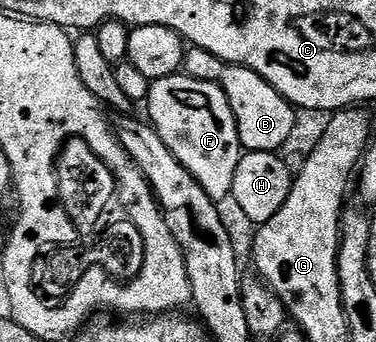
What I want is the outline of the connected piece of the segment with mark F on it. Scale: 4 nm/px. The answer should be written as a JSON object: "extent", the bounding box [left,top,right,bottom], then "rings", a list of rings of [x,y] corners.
{"extent":[144,73,243,203],"rings":[[[176,73],[150,83],[150,95],[144,103],[150,109],[148,121],[168,144],[168,152],[188,168],[188,172],[208,192],[216,203],[225,203],[232,195],[232,184],[236,180],[236,168],[243,156],[240,132],[236,128],[236,116],[228,104],[228,96],[217,82],[205,82]]]}

